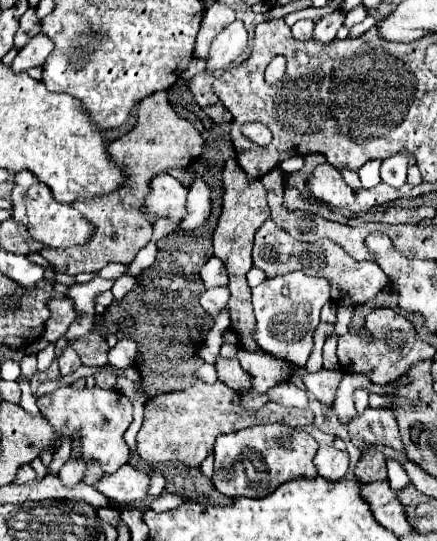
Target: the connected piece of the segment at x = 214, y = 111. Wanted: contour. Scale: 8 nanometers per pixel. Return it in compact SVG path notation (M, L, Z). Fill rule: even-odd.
M217 102L217 104L209 106L209 108L203 108L203 112L205 112L213 122L231 122L231 120L233 120L233 118L229 116L229 110L227 110L221 102Z

